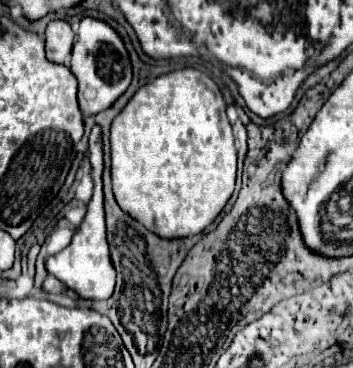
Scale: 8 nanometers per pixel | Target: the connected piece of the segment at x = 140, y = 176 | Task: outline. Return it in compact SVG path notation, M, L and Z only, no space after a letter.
M185 67L185 69L175 69L171 73L159 75L155 81L143 85L131 97L131 101L125 105L125 109L113 119L113 125L111 125L111 179L113 179L115 199L123 211L129 211L129 215L133 215L133 219L145 223L145 227L149 227L149 231L157 231L157 235L165 235L171 239L171 237L185 237L185 235L201 233L207 225L211 225L211 221L221 213L227 199L231 197L231 193L235 189L235 173L237 173L237 149L235 149L235 137L231 131L231 123L225 115L225 99L221 95L217 83L199 69Z

